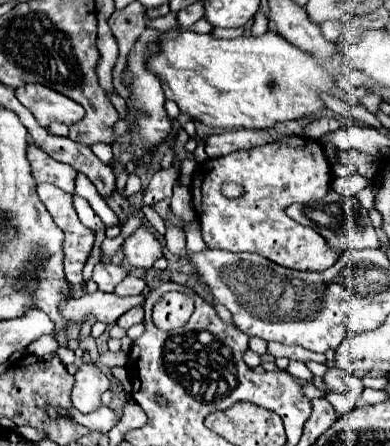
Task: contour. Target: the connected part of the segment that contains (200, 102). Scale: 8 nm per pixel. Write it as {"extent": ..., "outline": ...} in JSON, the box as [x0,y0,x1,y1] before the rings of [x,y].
{"extent":[149,29,335,129],"outline":[[[181,29],[179,33],[163,33],[161,37],[163,37],[161,39],[161,51],[151,55],[151,59],[149,59],[151,71],[155,71],[155,75],[159,75],[161,83],[163,83],[165,97],[173,99],[179,105],[181,113],[185,113],[185,115],[189,115],[193,119],[199,119],[201,123],[205,123],[209,127],[221,127],[221,129],[267,129],[267,127],[273,127],[275,123],[279,123],[279,121],[315,117],[325,107],[321,97],[319,97],[319,93],[321,91],[323,93],[333,93],[333,89],[335,89],[335,83],[331,83],[331,75],[327,75],[327,71],[323,71],[323,67],[319,67],[319,63],[315,63],[315,59],[311,59],[303,51],[297,51],[297,47],[291,47],[291,43],[287,43],[281,35],[271,33],[271,31],[267,31],[263,37],[247,35],[247,37],[237,37],[237,39],[215,39],[211,33],[199,35],[199,33],[193,33],[189,29]]]}

